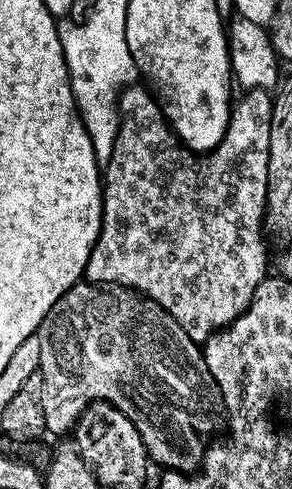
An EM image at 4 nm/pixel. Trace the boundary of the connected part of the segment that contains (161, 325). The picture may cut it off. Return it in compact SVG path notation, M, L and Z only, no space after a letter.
M81 281L75 283L62 297L58 297L56 304L44 313L38 334L42 345L39 369L42 377L42 409L46 413L46 432L49 436L64 435L67 431L69 434L75 428L80 415L93 401L103 401L109 403L111 407L117 407L131 421L134 429L138 429L138 433L148 450L149 460L153 464L161 463L161 468L175 469L185 473L192 473L197 470L198 460L202 455L200 435L206 434L208 426L212 423L211 417L208 416L212 411L212 403L208 398L211 397L212 391L214 395L217 385L208 372L208 368L204 365L201 344L197 340L191 339L186 333L186 329L182 329L182 325L178 325L175 317L166 309L162 309L162 305L158 305L153 299L142 297L140 292L132 290L131 287L120 287L116 283L98 284Z

